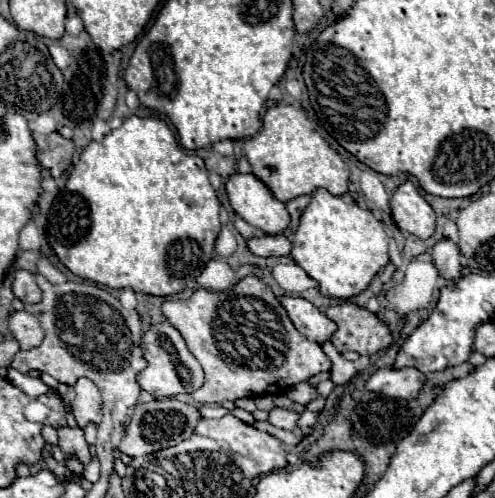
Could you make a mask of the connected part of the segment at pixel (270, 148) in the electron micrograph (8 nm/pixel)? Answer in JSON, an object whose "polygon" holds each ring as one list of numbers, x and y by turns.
{"polygon":[[292,105,270,107,264,115,262,129,254,137,246,139,244,153,252,165,252,173,282,203,298,195,310,195,320,187,330,191,332,195,344,195,348,191,348,177,350,177,348,165,312,129,310,119,298,107]]}

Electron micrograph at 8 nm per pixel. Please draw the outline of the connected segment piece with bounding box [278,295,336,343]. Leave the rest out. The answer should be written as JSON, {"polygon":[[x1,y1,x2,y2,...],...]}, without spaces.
{"polygon":[[280,297,278,299,284,309,288,311,288,317,292,319,294,327,310,341,324,343,330,339,330,335,336,331,336,323,330,321,322,311,318,311,308,299,302,297]]}

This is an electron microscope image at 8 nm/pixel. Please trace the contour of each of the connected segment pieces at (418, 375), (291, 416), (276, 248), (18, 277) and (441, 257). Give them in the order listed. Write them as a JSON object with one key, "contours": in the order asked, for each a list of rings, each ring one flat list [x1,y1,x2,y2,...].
{"contours":[[[378,369,366,383,366,389,396,397,396,399,412,399,418,397,424,387,426,375,418,369]],[[272,409,270,411,270,423,274,427,280,427,280,429,286,429,286,431,296,431,298,429,298,413,292,411,292,409]],[[264,235,248,239,248,247,254,255,260,257,280,257,280,255,290,255,292,243,284,235]],[[16,271,14,281,12,281,12,293,22,301,22,303,38,303,42,299,42,291,34,281,34,275,30,271]],[[442,239,440,243,434,245,432,249,432,261,438,269,438,273,446,279,446,281,458,281,462,275,460,275,460,249,456,243,448,241,448,239]]]}

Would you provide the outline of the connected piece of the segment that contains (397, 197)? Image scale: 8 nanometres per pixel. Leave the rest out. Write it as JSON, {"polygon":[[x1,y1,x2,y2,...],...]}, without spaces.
{"polygon":[[404,181,396,189,396,193,390,199,390,209,392,209,392,219,400,229,420,239,428,239,434,233,436,213,418,193,412,181]]}

